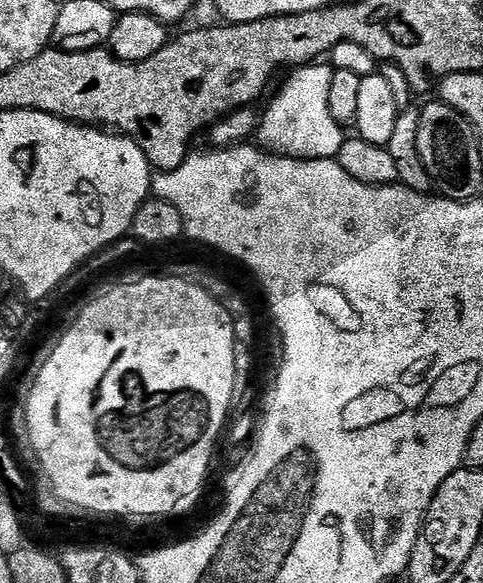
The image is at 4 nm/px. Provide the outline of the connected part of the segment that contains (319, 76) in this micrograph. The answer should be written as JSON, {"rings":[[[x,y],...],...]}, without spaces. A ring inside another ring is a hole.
{"rings":[[[313,62],[293,69],[280,93],[272,100],[258,120],[259,147],[270,150],[277,158],[294,160],[332,160],[339,157],[346,139],[345,129],[330,118],[330,85],[335,72],[333,65]]]}

